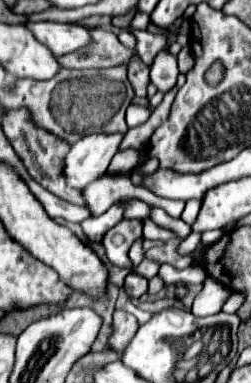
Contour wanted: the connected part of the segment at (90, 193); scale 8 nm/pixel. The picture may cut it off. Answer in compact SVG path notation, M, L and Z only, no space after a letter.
M105 174L83 190L83 200L85 200L83 206L91 212L91 216L99 216L99 214L107 212L117 200L121 200L125 196L139 198L139 200L149 204L149 200L153 198L153 192L139 188L139 186L133 186L129 174L127 176Z

